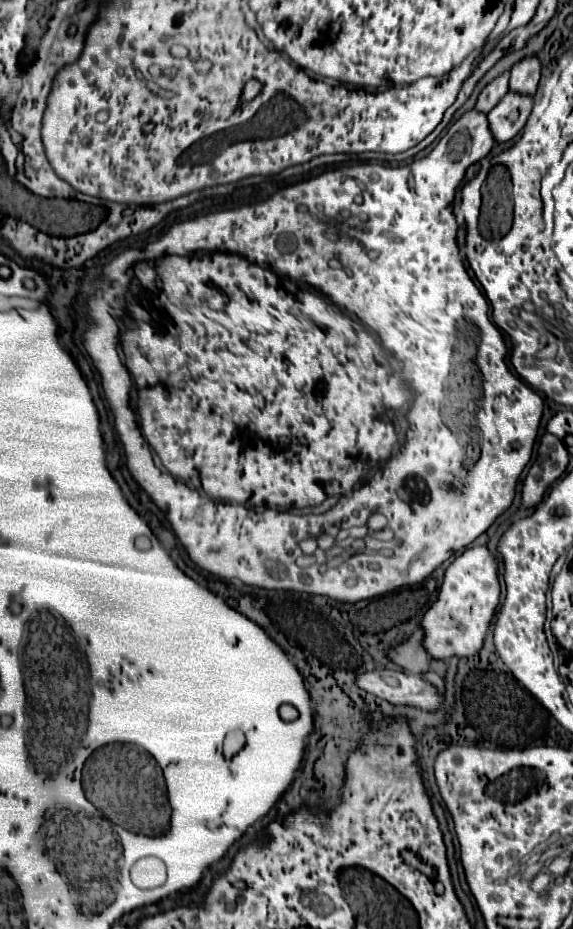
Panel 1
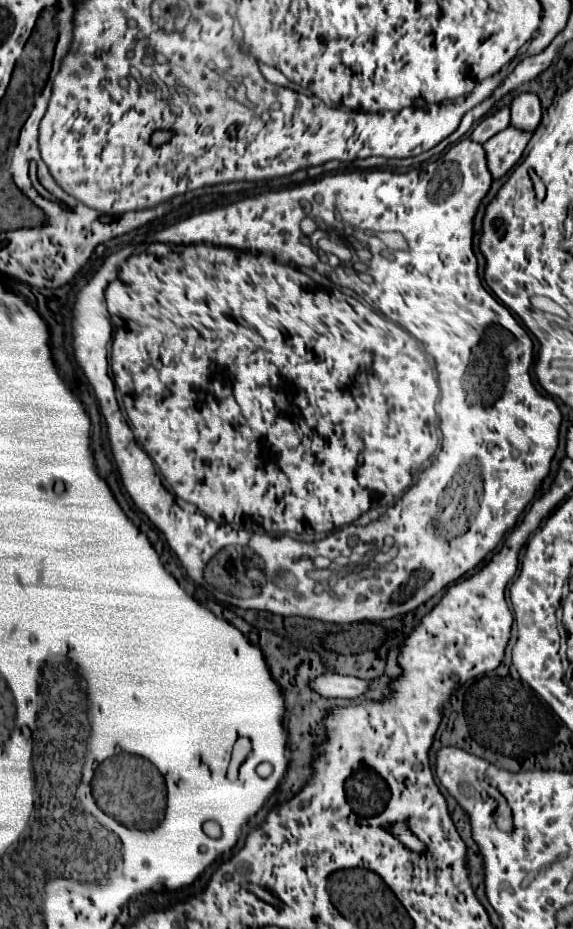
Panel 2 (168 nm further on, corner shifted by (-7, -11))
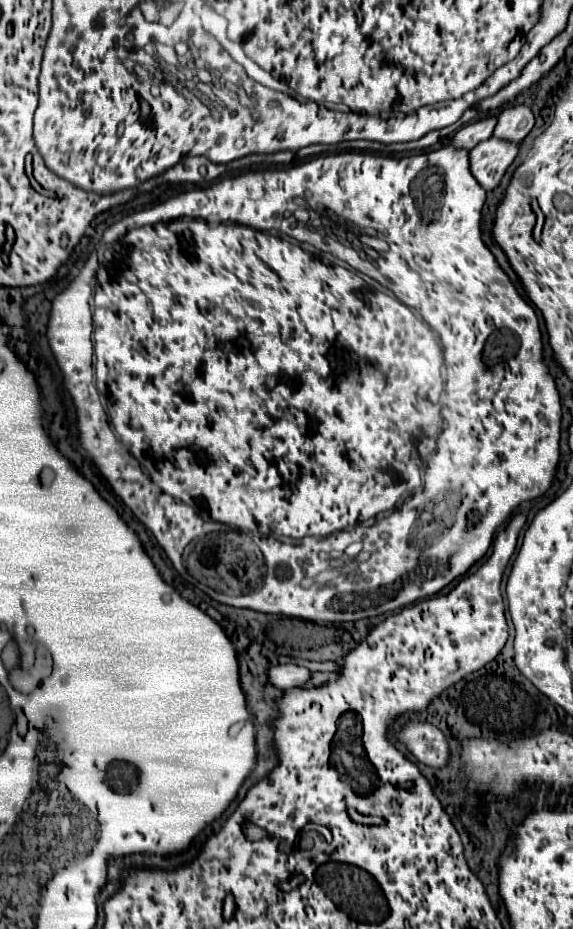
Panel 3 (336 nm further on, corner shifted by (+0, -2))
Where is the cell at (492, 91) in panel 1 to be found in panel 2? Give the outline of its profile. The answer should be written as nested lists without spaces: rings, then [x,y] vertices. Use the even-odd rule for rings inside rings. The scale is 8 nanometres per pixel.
[[[502,107],[500,111],[484,117],[484,121],[478,123],[478,127],[472,131],[472,139],[476,139],[478,143],[486,143],[492,135],[496,135],[498,131],[506,129],[510,125],[510,109]]]

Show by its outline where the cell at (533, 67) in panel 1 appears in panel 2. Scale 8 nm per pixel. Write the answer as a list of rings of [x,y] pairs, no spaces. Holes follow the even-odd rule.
[[[520,93],[510,103],[512,111],[512,125],[524,131],[534,131],[540,123],[540,99],[536,93]]]

